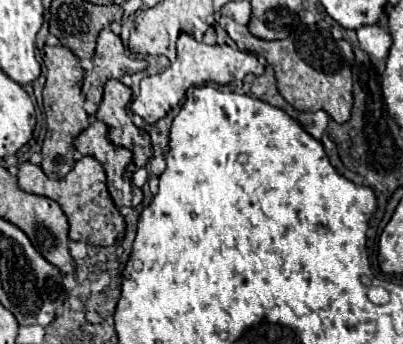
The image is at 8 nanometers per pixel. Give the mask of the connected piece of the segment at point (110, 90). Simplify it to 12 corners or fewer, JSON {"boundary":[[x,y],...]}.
{"boundary":[[108,80],[96,118],[128,148],[136,172],[152,158],[150,134],[128,118],[132,90]]}

